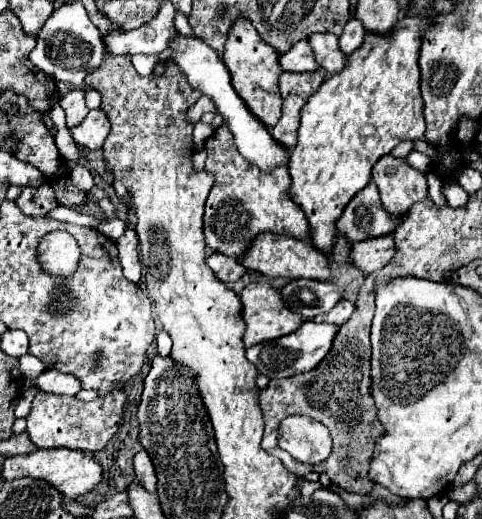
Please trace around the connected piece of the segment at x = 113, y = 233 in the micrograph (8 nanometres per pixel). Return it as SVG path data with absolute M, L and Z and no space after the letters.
M116 218L116 220L110 220L110 222L102 220L102 222L96 226L96 230L100 230L104 236L115 241L124 233L125 223L120 220L120 218Z

